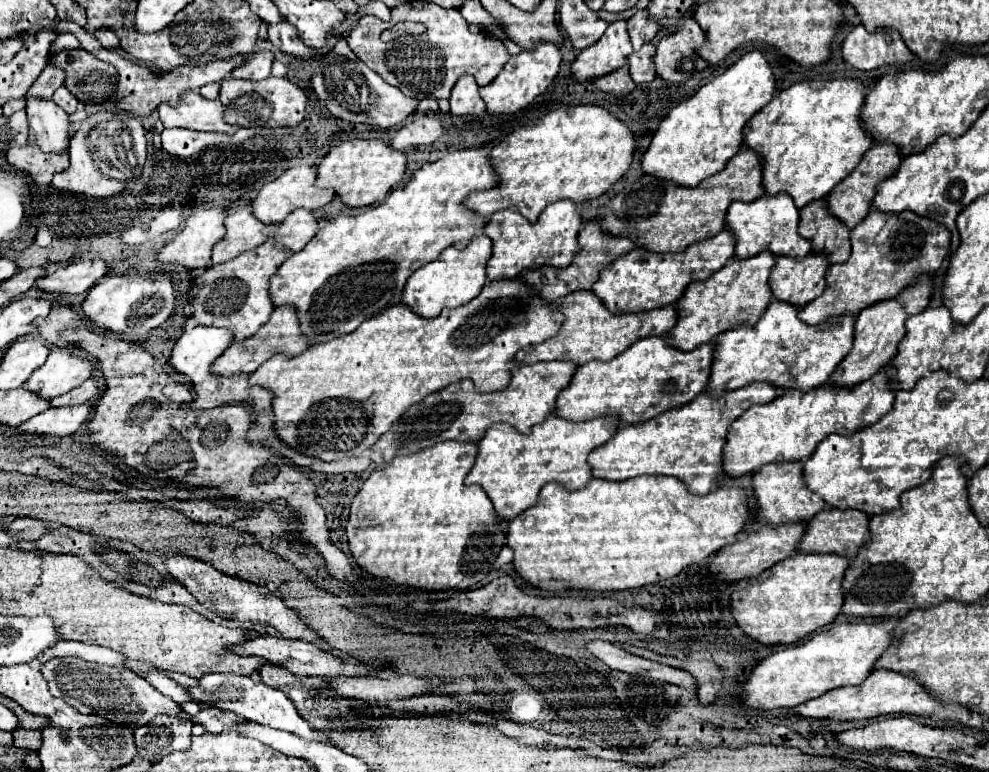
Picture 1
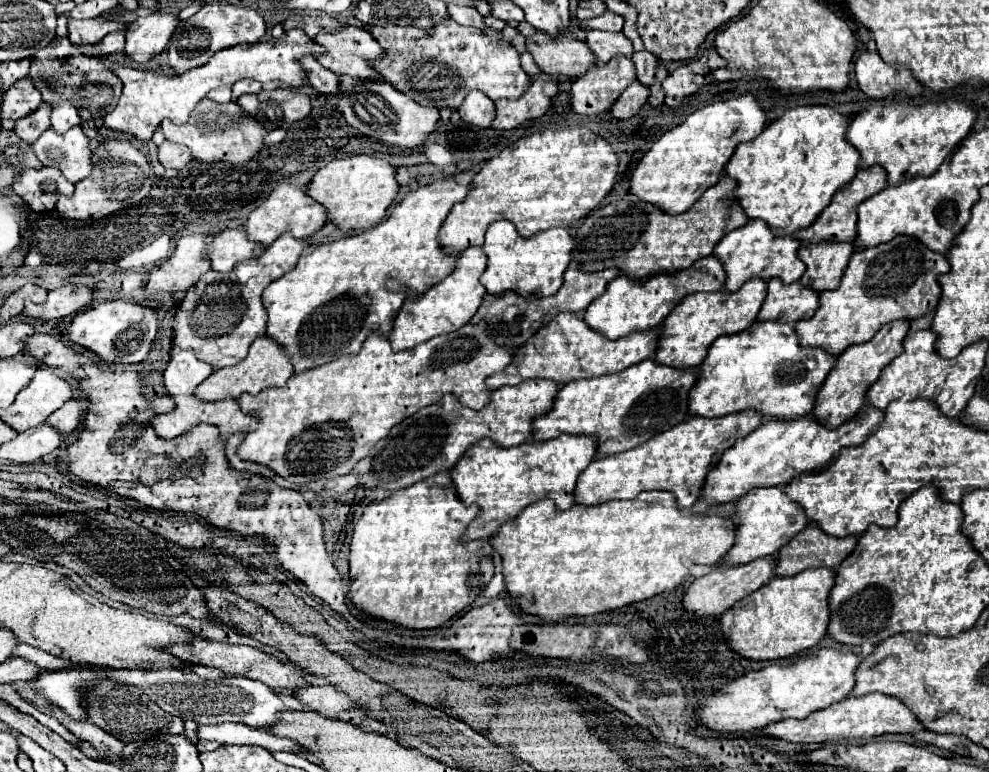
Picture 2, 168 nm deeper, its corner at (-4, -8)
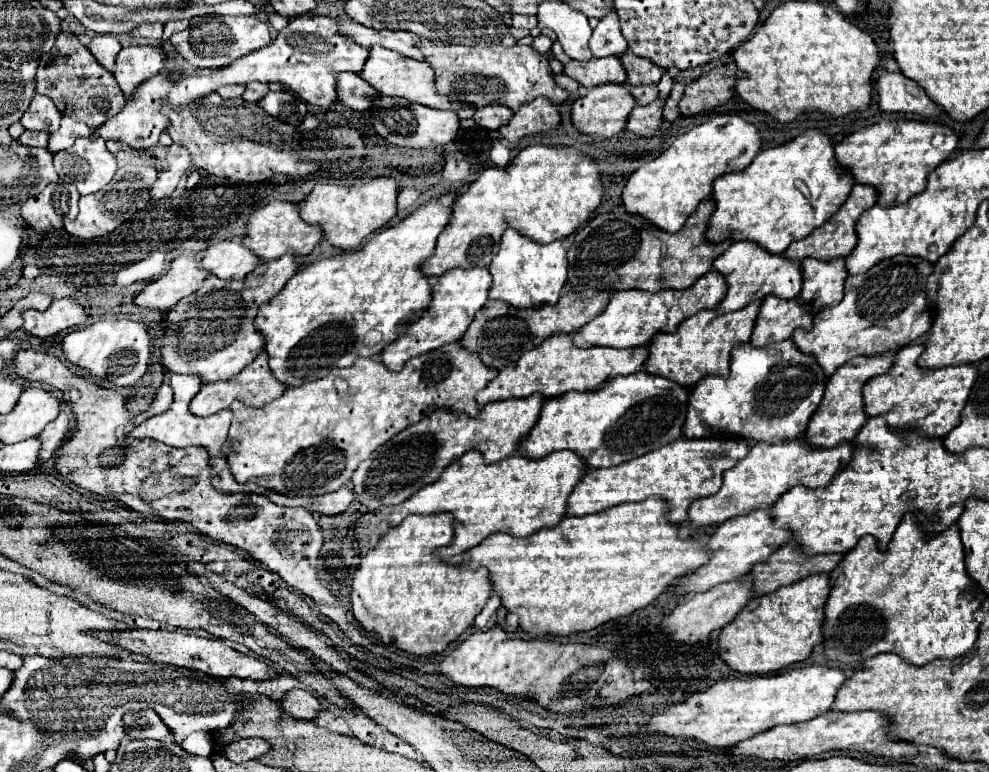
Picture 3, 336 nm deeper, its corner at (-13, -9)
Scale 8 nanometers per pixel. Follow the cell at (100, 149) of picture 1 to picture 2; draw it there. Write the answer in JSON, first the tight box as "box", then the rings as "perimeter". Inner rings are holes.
{"box":[58,141,152,221],"perimeter":[[[124,141],[124,143],[112,143],[112,147],[100,147],[92,153],[92,161],[94,161],[94,169],[90,171],[90,175],[82,181],[76,183],[76,191],[70,197],[60,197],[58,199],[58,213],[62,217],[70,217],[70,219],[78,219],[78,221],[86,221],[86,219],[100,219],[106,217],[118,209],[124,207],[124,203],[134,203],[136,197],[144,197],[150,193],[150,175],[152,175],[152,167],[146,159],[146,155],[132,145],[132,141]]]}

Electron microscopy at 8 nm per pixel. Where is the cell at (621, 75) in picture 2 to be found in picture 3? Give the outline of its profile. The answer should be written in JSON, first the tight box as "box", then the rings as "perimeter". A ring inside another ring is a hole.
{"box":[571,84,635,138],"perimeter":[[[603,84],[597,88],[589,88],[587,96],[573,102],[571,122],[573,126],[587,136],[595,138],[613,138],[621,130],[625,130],[627,116],[635,106],[635,98],[629,94],[629,84]]]}

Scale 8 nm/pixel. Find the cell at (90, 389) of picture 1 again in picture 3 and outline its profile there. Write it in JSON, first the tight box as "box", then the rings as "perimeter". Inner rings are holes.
{"box":[37,412,71,464],"perimeter":[[[61,412],[51,424],[47,424],[47,428],[43,428],[43,432],[37,436],[39,442],[41,442],[39,464],[49,460],[53,456],[53,452],[65,442],[69,426],[71,426],[71,418],[65,412]]]}

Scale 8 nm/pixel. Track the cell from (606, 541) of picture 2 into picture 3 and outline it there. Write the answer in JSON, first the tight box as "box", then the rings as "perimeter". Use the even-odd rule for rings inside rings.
{"box":[463,498,709,638],"perimeter":[[[647,498],[643,502],[619,504],[589,516],[567,516],[557,526],[543,528],[527,538],[493,534],[465,552],[463,566],[479,568],[483,564],[489,570],[493,594],[501,598],[501,606],[507,612],[519,616],[519,626],[533,638],[543,638],[547,634],[569,636],[593,630],[605,622],[649,606],[673,580],[703,566],[709,560],[709,552],[697,538],[681,540],[677,532],[679,526],[667,522],[667,504],[661,498]]]}

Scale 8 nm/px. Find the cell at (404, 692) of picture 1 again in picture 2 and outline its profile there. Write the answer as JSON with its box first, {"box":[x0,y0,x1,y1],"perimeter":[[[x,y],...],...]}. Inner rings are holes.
{"box":[296,685,358,717],"perimeter":[[[330,685],[298,689],[296,699],[302,701],[308,709],[318,711],[324,717],[334,717],[340,711],[358,709],[358,703],[350,703],[350,699],[346,699],[346,695],[338,691],[338,687],[330,687]]]}

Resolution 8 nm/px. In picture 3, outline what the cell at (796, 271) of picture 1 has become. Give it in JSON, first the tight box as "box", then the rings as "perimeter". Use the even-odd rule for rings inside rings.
{"box":[751,296,813,346],"perimeter":[[[767,296],[761,302],[751,344],[767,346],[791,338],[795,328],[811,330],[811,326],[813,326],[813,314],[803,302],[799,302],[797,298],[781,300],[777,296]]]}

